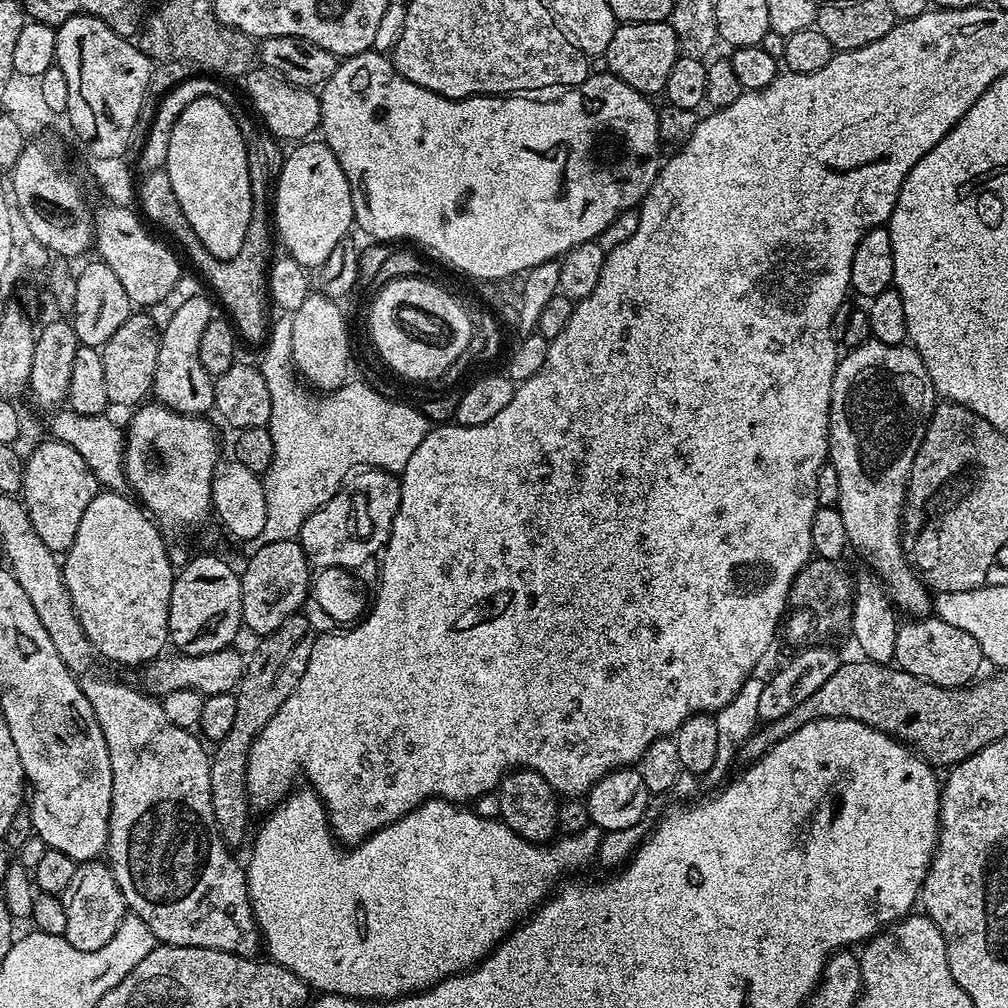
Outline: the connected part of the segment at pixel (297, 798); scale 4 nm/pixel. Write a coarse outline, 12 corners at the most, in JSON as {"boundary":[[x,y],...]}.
{"boundary":[[311,787],[248,901],[309,989],[396,1000],[479,964],[599,854],[433,798],[341,846]]}

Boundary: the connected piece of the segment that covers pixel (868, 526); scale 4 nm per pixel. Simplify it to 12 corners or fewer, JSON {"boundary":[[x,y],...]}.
{"boundary":[[915,348],[839,357],[828,454],[849,545],[931,613],[902,543],[938,397]]}

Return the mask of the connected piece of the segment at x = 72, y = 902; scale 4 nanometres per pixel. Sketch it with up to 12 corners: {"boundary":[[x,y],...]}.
{"boundary":[[100,858],[77,863],[62,899],[78,950],[114,938],[122,890]]}

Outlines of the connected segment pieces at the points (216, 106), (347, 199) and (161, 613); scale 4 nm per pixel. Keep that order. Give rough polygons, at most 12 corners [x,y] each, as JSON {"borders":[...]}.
{"borders":[[[218,96],[170,134],[168,181],[204,251],[234,258],[252,213],[245,129]],[[327,144],[293,148],[274,180],[274,232],[316,270],[353,228]],[[100,490],[62,556],[84,637],[116,664],[169,643],[174,565]]]}

